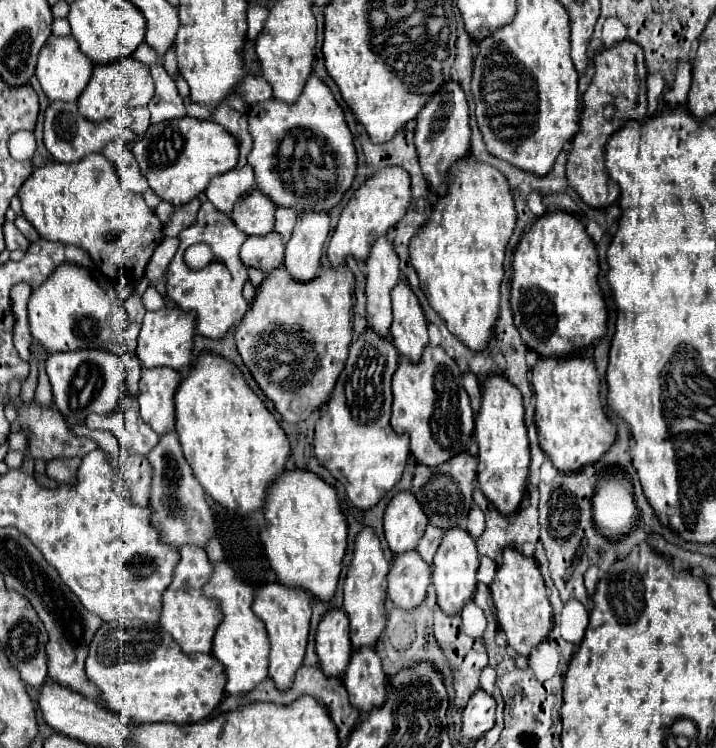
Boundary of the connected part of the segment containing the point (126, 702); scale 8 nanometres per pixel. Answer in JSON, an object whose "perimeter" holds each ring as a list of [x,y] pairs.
{"perimeter":[[[138,619],[102,623],[90,645],[90,655],[86,659],[86,675],[90,683],[100,691],[104,707],[112,709],[118,715],[132,717],[136,723],[198,723],[220,705],[226,685],[224,667],[222,663],[218,663],[218,659],[212,659],[210,655],[184,655],[174,643],[174,639],[164,629],[160,629],[160,625],[148,625]]]}

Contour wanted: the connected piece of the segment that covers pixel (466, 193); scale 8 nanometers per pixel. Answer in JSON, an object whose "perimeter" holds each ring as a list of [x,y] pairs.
{"perimeter":[[[462,157],[456,161],[454,181],[448,183],[448,191],[438,197],[428,223],[410,241],[410,263],[420,277],[430,307],[474,351],[488,345],[498,319],[504,251],[514,223],[514,199],[506,177],[496,167]]]}

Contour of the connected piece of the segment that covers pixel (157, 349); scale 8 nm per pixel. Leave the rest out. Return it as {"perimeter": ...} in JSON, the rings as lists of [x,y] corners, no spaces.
{"perimeter":[[[164,307],[160,311],[148,311],[142,321],[138,335],[138,357],[144,367],[170,367],[170,369],[188,369],[192,357],[192,339],[194,339],[196,315],[192,311],[182,311],[178,307]]]}

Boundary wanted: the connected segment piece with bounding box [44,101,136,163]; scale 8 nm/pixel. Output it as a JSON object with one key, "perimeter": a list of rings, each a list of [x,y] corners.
{"perimeter":[[[52,101],[46,109],[44,115],[44,145],[46,149],[52,153],[52,157],[56,161],[64,161],[64,163],[74,163],[80,161],[82,157],[90,155],[90,153],[98,153],[102,151],[104,145],[108,145],[112,139],[136,139],[136,135],[128,129],[120,129],[116,127],[112,121],[100,121],[100,123],[92,123],[88,119],[82,117],[82,113],[78,111],[76,103],[66,103],[66,101]]]}

